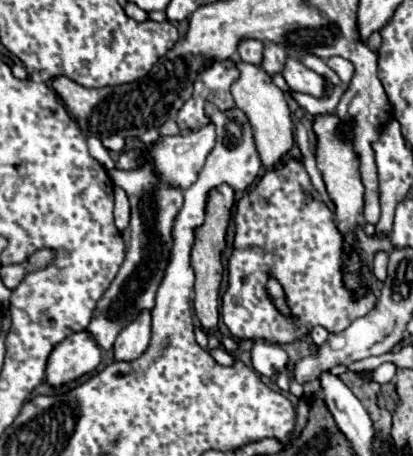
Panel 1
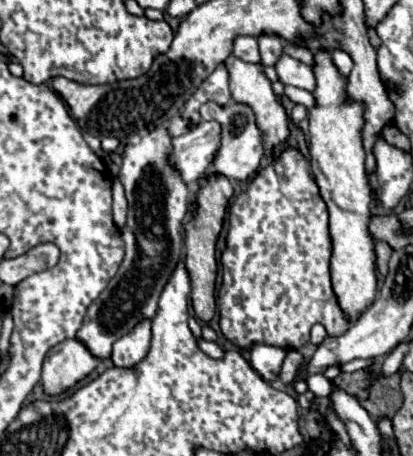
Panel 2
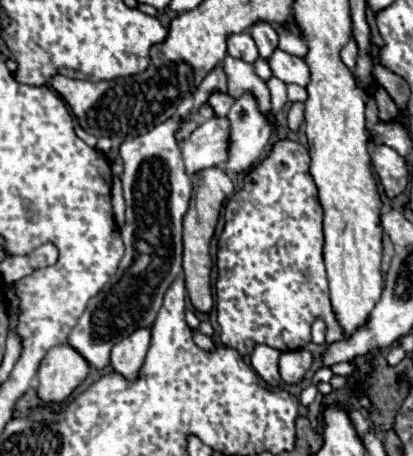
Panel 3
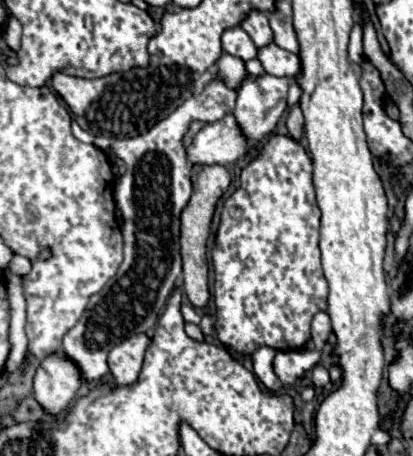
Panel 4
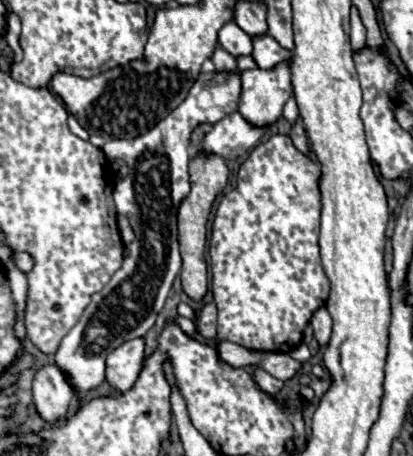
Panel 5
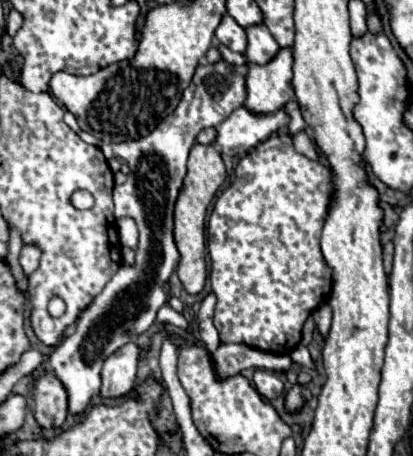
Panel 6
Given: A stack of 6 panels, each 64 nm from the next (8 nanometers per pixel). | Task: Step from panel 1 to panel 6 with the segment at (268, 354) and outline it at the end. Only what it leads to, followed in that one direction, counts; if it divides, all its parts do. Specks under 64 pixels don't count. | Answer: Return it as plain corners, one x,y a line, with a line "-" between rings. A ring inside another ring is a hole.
256,370
256,374
254,374
254,388
266,400
278,398
282,394
282,390
284,390
282,380
276,374
268,372
268,370

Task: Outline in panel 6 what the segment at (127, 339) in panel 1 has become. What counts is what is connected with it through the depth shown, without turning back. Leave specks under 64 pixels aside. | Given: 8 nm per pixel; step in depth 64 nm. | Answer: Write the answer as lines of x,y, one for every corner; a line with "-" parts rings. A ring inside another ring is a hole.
128,342
112,356
104,360
102,366
102,398
122,398
134,388
138,370
138,344

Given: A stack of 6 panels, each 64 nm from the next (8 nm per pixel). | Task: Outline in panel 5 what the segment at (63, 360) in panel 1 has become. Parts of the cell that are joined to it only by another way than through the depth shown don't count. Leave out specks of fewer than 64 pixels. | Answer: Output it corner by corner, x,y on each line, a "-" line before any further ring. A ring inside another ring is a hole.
48,364
36,372
34,384
34,406
44,422
56,422
66,416
70,400
74,398
72,386
68,384
64,372
54,364

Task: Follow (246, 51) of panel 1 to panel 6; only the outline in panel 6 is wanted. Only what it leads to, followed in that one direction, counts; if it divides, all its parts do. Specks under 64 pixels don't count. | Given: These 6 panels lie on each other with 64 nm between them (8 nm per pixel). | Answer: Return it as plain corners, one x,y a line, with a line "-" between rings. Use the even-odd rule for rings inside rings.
224,14
220,20
220,26
216,28
216,38
228,46
232,52
244,52
246,50
246,36
244,36
244,28
236,24
236,20
232,20
232,16

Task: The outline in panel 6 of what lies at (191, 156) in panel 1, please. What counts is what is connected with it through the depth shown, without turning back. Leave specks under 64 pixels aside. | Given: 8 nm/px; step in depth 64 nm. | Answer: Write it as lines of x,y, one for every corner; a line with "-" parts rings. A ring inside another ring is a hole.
246,106
236,108
220,126
216,144
228,156
242,156
252,150
258,142
264,142
272,132
290,124
286,108
270,114
256,114

